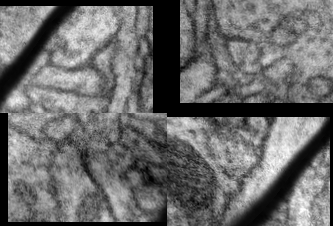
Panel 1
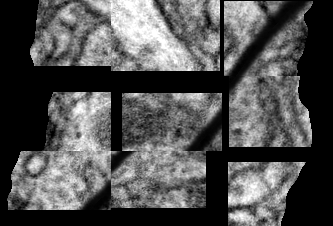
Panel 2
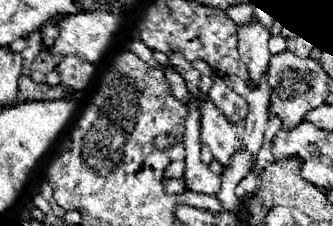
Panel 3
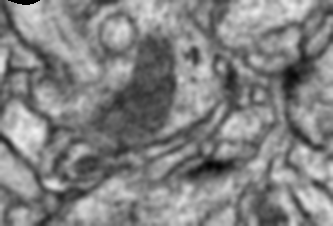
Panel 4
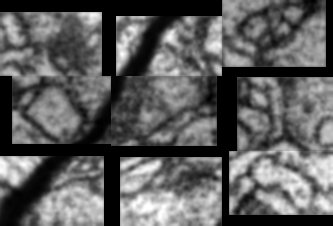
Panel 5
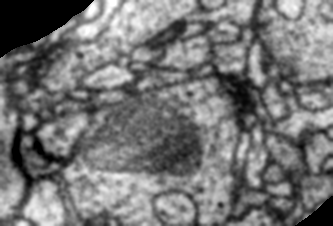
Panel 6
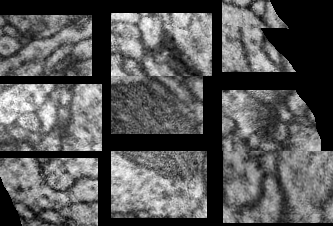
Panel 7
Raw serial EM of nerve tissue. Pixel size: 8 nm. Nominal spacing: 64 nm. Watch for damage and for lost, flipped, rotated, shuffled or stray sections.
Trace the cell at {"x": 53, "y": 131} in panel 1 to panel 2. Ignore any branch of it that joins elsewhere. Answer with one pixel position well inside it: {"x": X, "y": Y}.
{"x": 122, "y": 192}

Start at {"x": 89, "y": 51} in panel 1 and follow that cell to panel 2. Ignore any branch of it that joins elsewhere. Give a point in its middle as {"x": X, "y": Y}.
{"x": 237, "y": 11}

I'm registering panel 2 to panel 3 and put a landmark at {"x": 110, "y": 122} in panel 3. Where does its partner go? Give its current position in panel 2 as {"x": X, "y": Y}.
{"x": 155, "y": 118}

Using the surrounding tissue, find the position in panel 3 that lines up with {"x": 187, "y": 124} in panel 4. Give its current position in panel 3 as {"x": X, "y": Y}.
{"x": 172, "y": 95}

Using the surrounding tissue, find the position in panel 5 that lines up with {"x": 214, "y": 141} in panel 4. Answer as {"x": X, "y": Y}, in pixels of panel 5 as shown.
{"x": 181, "y": 140}

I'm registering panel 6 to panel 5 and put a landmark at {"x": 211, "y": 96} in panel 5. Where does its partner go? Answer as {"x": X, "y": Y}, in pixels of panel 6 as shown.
{"x": 228, "y": 81}

